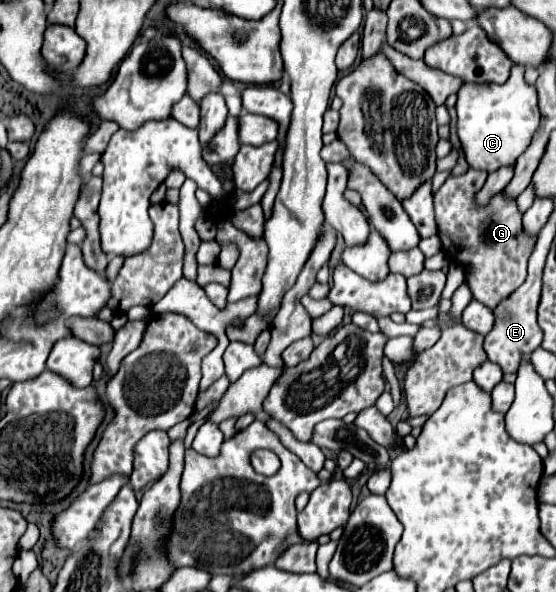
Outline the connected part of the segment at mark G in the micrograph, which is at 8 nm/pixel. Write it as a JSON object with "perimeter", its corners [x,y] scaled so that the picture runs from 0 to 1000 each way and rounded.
{"perimeter":[[[844,284],[829,297],[808,297],[779,334],[797,422],[836,453],[836,476],[851,503],[879,520],[890,520],[944,473],[948,436],[962,419],[966,399],[941,389],[941,358],[933,358],[930,341],[912,341],[905,324],[890,328],[876,348],[862,348],[854,341],[854,328],[869,318],[872,304],[876,291]]]}

